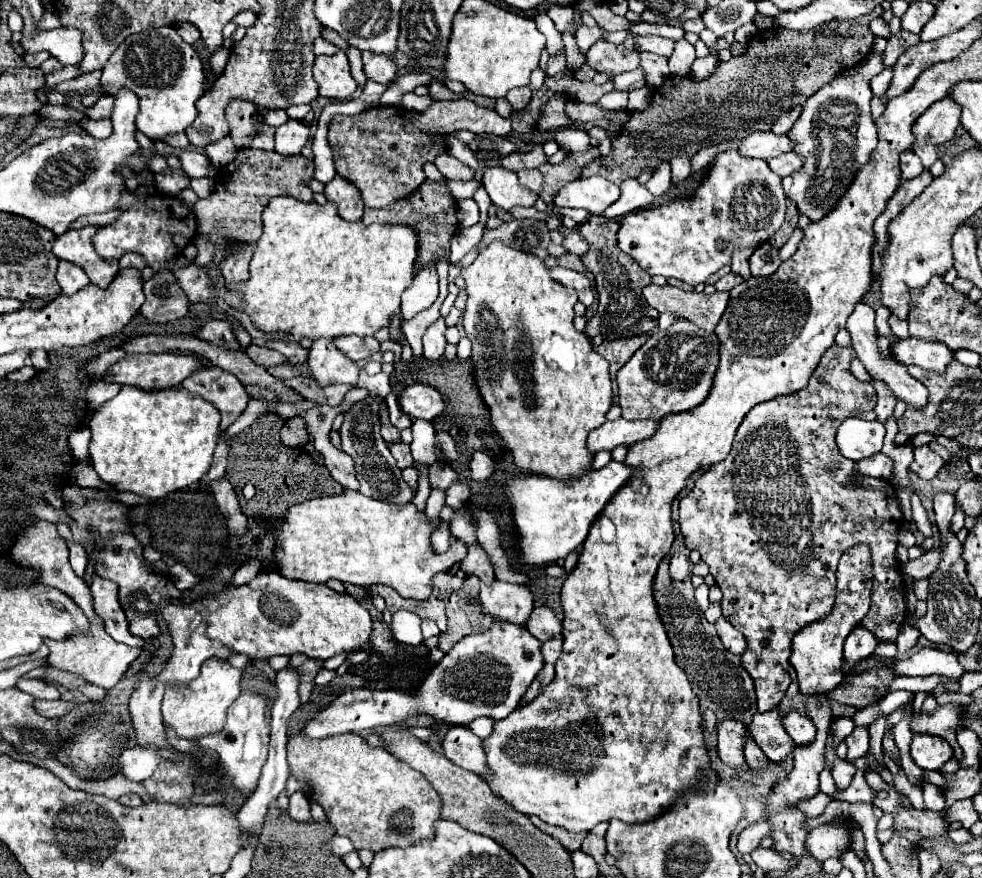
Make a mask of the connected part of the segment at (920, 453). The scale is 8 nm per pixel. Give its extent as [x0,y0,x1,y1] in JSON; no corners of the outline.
[910,445,944,479]

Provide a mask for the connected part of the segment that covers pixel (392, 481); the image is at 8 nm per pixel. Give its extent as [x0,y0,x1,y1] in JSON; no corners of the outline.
[340,395,414,505]

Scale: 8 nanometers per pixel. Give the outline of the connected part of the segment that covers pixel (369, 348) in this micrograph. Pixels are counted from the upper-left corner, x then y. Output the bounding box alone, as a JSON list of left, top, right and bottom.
[334,337,380,361]

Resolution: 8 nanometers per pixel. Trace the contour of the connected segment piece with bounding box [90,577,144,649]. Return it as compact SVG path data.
M94 577L90 589L92 589L92 595L94 595L94 611L104 621L106 633L114 641L120 641L120 643L130 645L130 647L144 649L144 639L134 637L128 631L128 621L126 621L126 617L124 617L124 613L120 609L120 603L118 603L118 591L116 591L118 585L114 585L108 579Z

